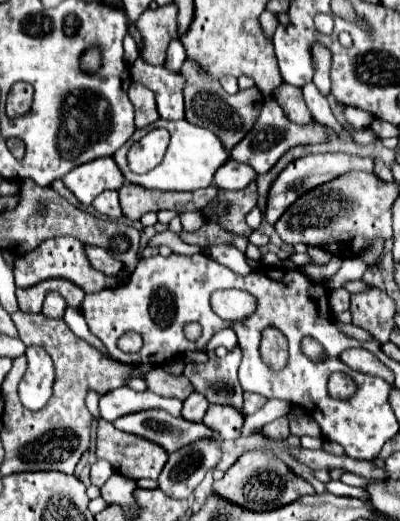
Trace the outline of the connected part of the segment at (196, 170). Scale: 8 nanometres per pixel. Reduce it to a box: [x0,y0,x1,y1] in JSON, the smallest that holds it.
[113,119,231,191]

